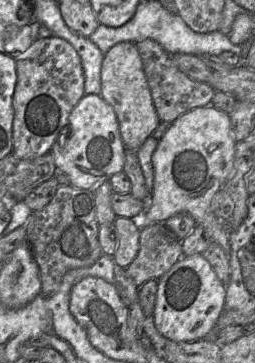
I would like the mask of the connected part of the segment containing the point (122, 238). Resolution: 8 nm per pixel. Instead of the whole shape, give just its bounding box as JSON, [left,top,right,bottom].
[113,217,141,268]

